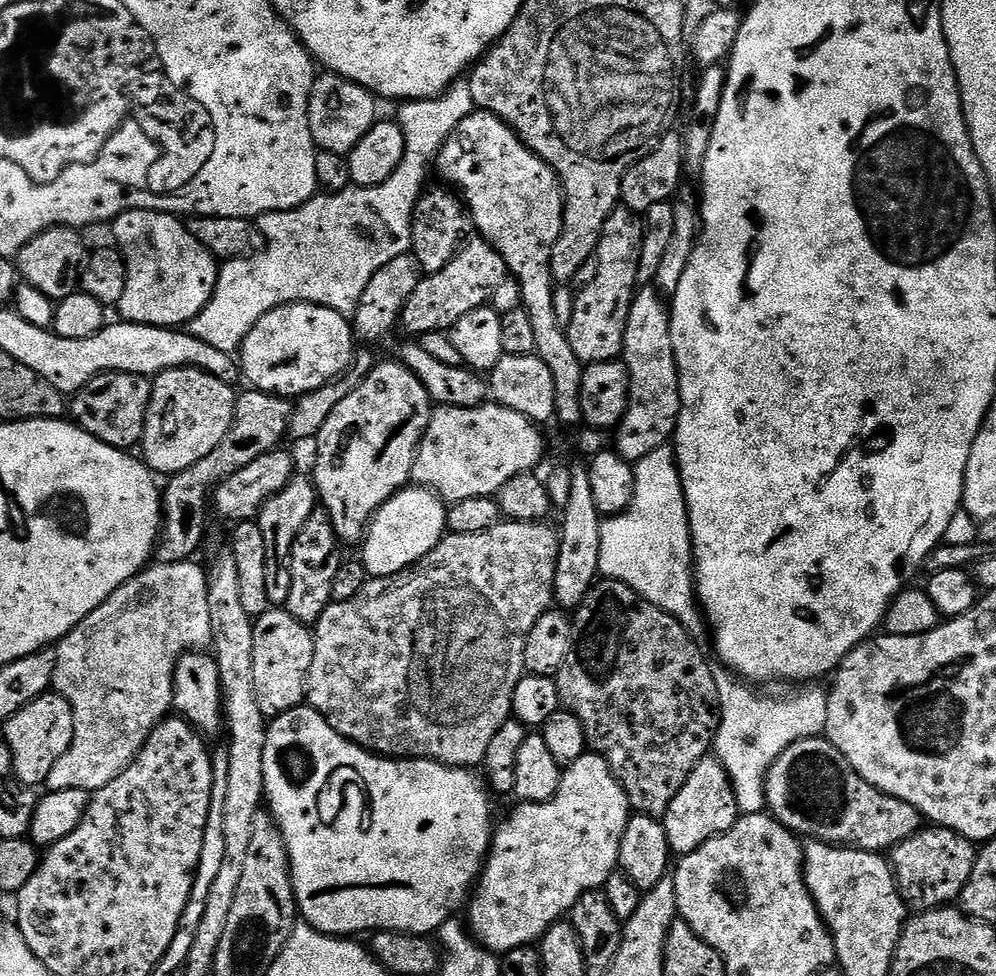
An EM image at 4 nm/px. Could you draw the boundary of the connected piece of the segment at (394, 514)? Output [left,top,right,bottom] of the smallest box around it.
[362,486,446,577]

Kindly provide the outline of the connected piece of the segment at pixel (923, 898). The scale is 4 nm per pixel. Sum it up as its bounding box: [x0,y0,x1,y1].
[890,826,976,914]

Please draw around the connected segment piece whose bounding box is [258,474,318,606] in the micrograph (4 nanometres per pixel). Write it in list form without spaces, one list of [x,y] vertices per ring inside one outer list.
[[[293,475],[291,482],[283,490],[260,507],[258,523],[262,538],[266,541],[266,598],[272,606],[284,606],[288,603],[294,538],[298,538],[298,530],[306,526],[306,518],[310,518],[310,514],[318,506],[315,483],[307,475],[304,476]]]

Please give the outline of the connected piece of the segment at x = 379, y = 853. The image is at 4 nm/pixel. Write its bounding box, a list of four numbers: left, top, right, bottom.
[262,706,494,938]

